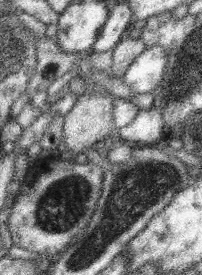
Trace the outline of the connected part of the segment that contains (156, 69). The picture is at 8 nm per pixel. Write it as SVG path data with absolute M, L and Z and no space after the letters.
M161 45L145 48L122 75L125 87L135 94L150 93L163 80L167 57L165 47Z

